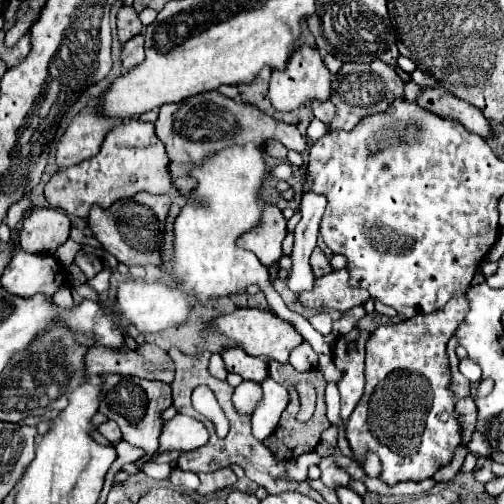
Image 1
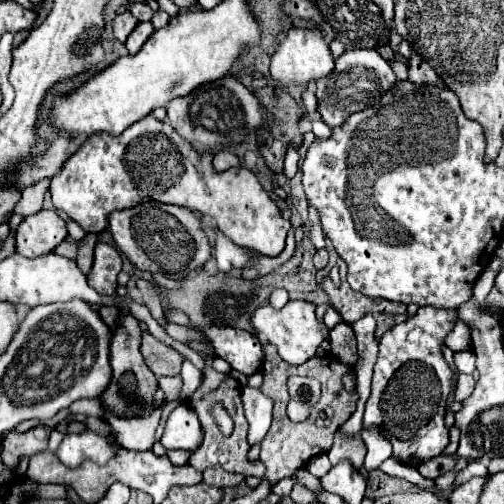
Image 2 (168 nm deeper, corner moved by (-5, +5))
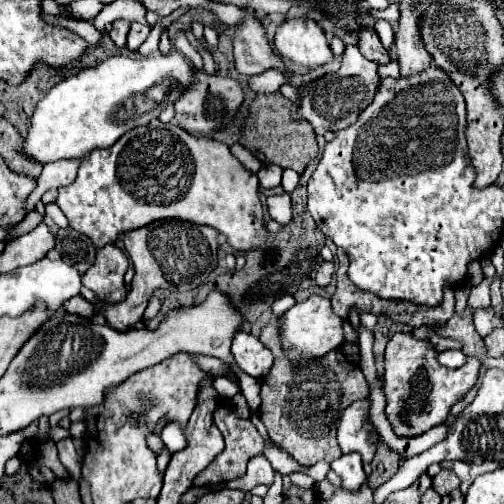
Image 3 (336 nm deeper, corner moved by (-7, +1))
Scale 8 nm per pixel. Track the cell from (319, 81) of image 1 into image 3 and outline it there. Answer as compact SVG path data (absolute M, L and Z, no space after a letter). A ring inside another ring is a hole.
M304 16L286 20L278 26L274 50L278 56L306 68L318 68L334 58L324 30Z

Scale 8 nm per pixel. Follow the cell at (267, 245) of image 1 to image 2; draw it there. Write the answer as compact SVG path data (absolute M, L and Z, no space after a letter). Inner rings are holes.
M152 114L142 118L140 122L126 128L120 136L112 134L94 134L90 136L78 152L58 170L50 184L52 204L66 212L74 222L78 222L86 232L104 232L108 226L108 216L114 210L134 208L144 200L184 206L190 210L200 212L202 216L214 218L218 230L230 238L236 246L256 250L264 256L278 256L284 250L286 234L290 230L290 222L280 216L278 206L268 198L264 188L260 186L254 172L248 168L230 168L224 172L216 172L212 166L210 152L196 152L186 140L180 138L178 132L172 130L168 122L156 120Z

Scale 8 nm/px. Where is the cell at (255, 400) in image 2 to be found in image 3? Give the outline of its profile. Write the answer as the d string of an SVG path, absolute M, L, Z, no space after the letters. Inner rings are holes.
M258 454L258 456L252 456L252 458L250 458L246 476L228 482L228 486L248 492L248 490L254 488L256 484L266 484L266 486L270 486L270 484L272 484L272 478L274 478L274 468L270 466L270 462L268 462L262 454Z

